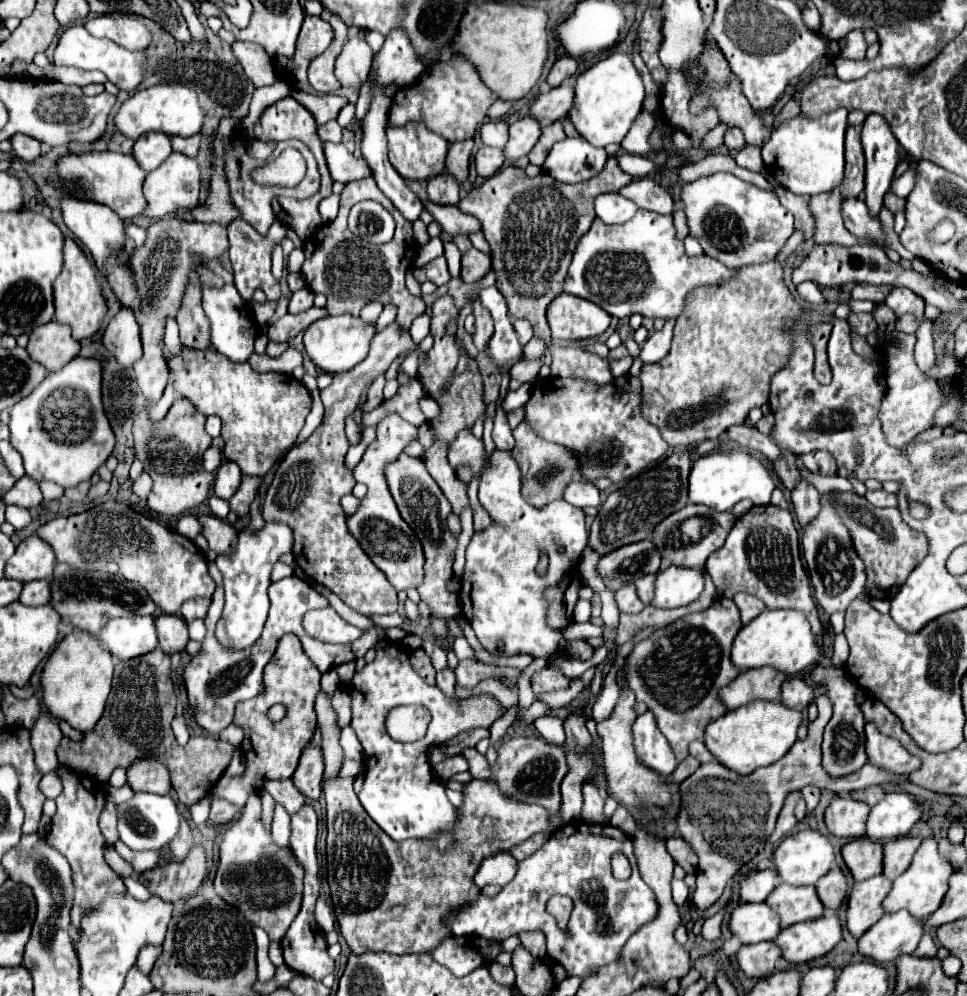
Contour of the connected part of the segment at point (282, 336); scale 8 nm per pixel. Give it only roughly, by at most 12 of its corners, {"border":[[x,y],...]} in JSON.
{"border":[[312,306],[268,326],[270,342],[288,342],[328,314]]}

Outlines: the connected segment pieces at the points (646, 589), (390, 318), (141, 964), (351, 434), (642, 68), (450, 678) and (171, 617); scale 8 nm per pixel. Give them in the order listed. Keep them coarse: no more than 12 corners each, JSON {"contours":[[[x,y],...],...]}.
{"contours":[[[642,576],[636,584],[638,596],[650,604],[654,596],[654,576]],[[386,304],[376,322],[376,334],[396,320],[394,304]],[[144,946],[136,966],[150,972],[162,952],[160,946]],[[352,416],[346,418],[346,436],[350,444],[362,440],[360,428]],[[634,52],[636,70],[646,88],[644,108],[654,112],[658,108],[658,84],[652,80],[640,54]],[[450,668],[436,674],[438,686],[448,698],[454,694],[454,672]],[[156,616],[164,654],[180,654],[188,644],[182,616]]]}

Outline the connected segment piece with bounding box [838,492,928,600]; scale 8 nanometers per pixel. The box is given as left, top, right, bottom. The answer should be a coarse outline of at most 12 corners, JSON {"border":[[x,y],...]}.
{"border":[[842,492],[838,516],[866,564],[866,590],[892,600],[928,554],[898,508]]}

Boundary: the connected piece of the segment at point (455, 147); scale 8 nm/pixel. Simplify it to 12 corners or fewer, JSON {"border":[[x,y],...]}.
{"border":[[474,140],[450,144],[446,170],[468,178]]}

